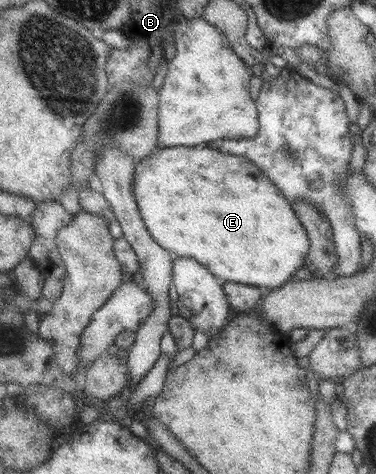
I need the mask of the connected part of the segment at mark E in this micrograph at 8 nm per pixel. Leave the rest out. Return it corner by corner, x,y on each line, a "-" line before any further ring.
203,145
156,148
135,163
131,189
138,212
152,241
173,256
194,258
221,283
236,282
263,291
282,286
303,266
309,245
302,225
291,205
258,174
250,160

